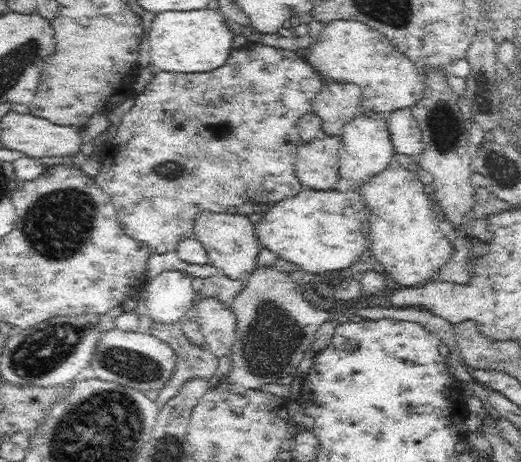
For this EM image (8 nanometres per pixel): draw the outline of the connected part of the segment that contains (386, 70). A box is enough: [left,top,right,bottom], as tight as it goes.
[303,21,424,112]

